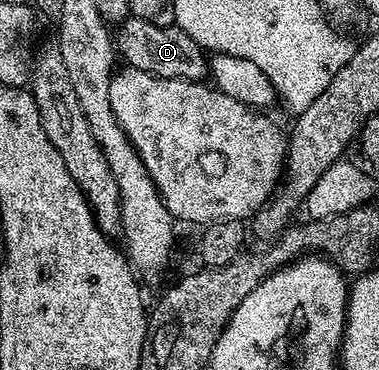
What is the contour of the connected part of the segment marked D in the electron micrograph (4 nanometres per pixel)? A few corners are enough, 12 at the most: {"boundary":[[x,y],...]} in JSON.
{"boundary":[[127,17],[116,53],[130,69],[202,81],[204,51],[178,26]]}

